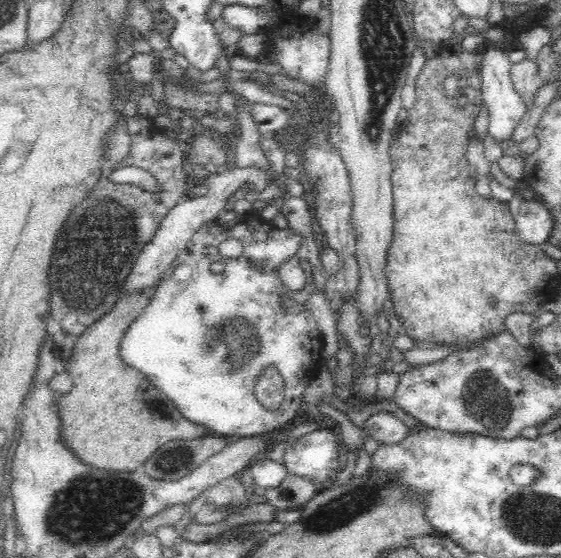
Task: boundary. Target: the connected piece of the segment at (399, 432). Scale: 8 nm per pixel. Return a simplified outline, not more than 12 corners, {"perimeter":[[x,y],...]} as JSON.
{"perimeter":[[379,411],[362,429],[379,444],[404,440],[408,427],[391,412]]}

